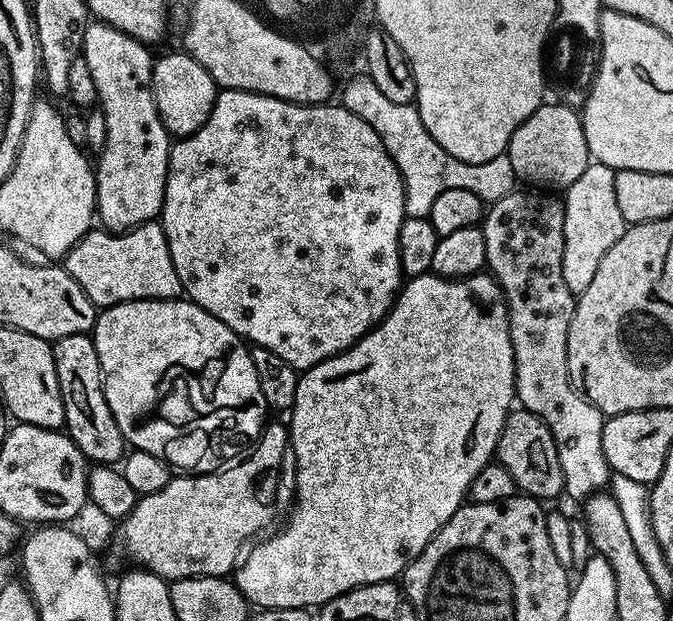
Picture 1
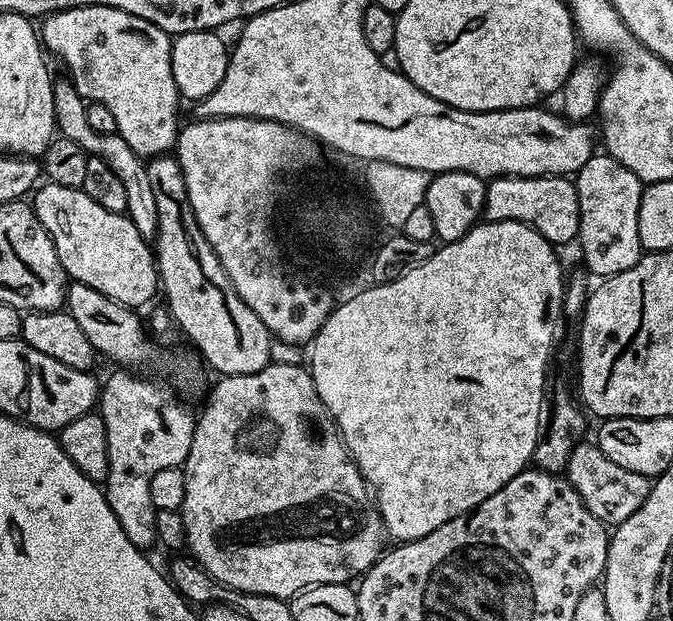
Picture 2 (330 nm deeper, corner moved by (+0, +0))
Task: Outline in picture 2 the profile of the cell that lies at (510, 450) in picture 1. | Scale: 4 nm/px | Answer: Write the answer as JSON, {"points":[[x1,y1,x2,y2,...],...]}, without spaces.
{"points":[[581,442,573,450,568,459,566,478,574,490,578,490,582,502,586,502,586,510,590,510,590,514,594,514,594,518,598,518,605,526,626,522,626,518,630,518,630,514,634,514,634,510,646,502,653,485,649,477,634,474,634,470,626,470,610,462,610,458,606,458,606,454,602,454,594,442]]}

